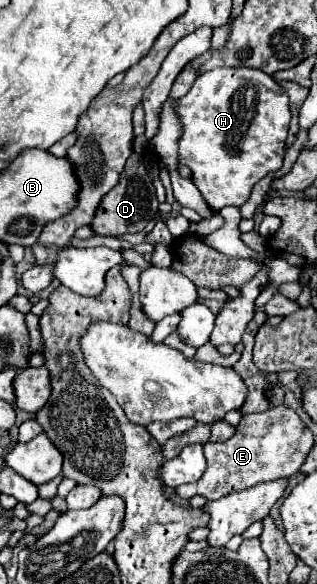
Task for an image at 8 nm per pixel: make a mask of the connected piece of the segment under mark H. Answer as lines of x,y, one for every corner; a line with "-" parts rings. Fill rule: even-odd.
212,69
198,75
192,89
174,103
180,117
182,135
178,139
178,163
190,167
192,183
198,187
212,211
220,211
226,205
244,205
252,187
268,173
282,167
286,151
286,135
290,123
288,95
284,89
260,69

